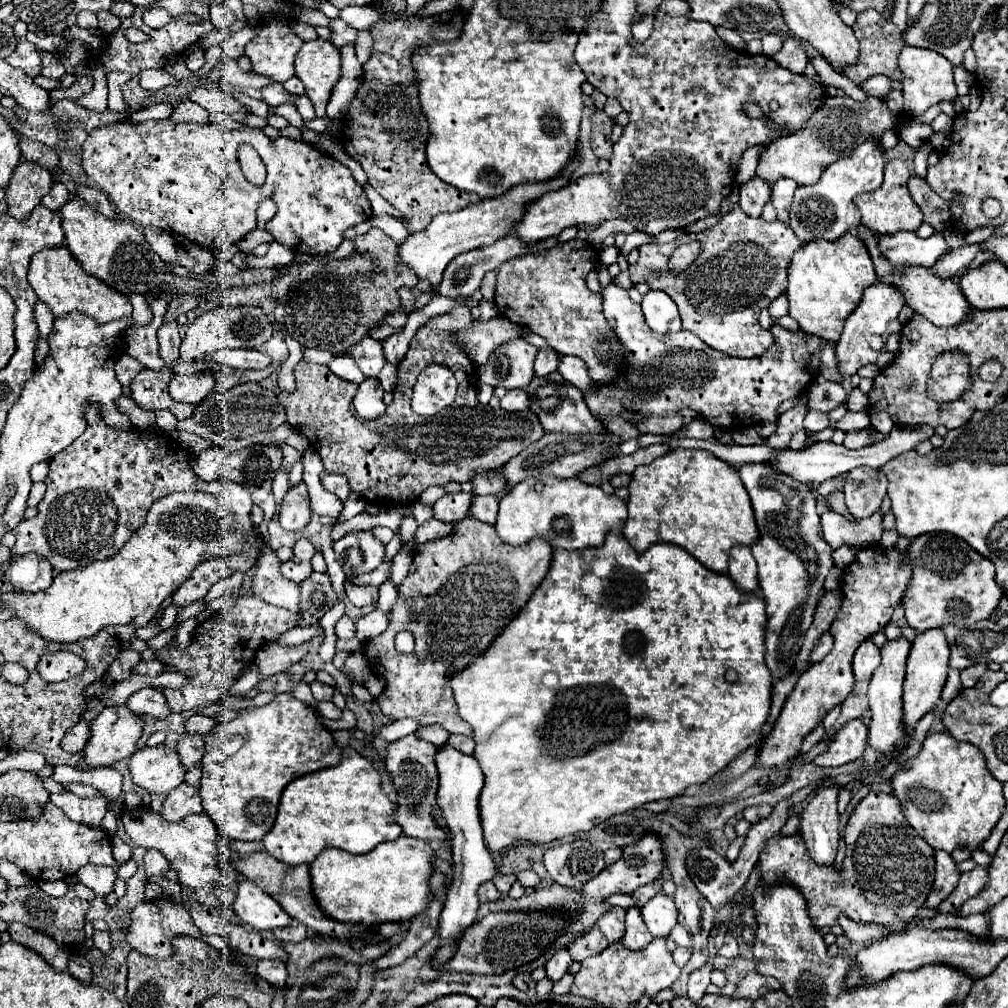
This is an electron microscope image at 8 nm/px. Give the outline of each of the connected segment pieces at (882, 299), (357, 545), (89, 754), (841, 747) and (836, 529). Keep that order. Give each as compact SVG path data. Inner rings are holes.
M876 282L874 286L864 290L864 298L860 306L848 316L844 322L844 330L840 340L836 342L836 360L838 360L838 372L840 372L840 382L854 376L858 368L866 364L874 364L880 356L880 352L886 346L886 340L890 334L900 334L902 324L898 322L898 314L904 308L904 298L902 294L888 284Z
M350 532L334 542L334 554L346 576L376 570L384 562L384 544L370 532Z
M106 706L92 722L90 722L90 740L84 748L84 758L90 766L110 766L122 758L130 758L136 750L136 742L140 740L144 730L144 720L138 714L130 714L126 706Z
M850 720L832 736L826 752L814 758L814 764L828 768L858 760L864 754L866 742L868 728L862 724L862 720Z
M826 510L822 516L822 534L824 540L832 548L840 546L874 546L880 542L882 536L882 518L884 514L878 510L876 514L848 522L844 516L840 516L834 510Z

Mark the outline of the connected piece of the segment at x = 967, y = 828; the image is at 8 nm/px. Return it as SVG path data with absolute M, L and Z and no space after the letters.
M948 732L926 736L922 750L912 760L900 764L898 772L892 776L892 794L900 800L906 820L920 834L920 838L924 838L934 850L946 852L952 852L956 848L978 850L1000 820L1006 802L1002 796L1002 784L988 772L980 748L968 742L960 742Z

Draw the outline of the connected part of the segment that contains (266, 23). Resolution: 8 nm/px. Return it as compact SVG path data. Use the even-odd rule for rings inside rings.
M284 14L260 20L260 32L256 34L256 38L252 38L246 44L246 50L244 50L244 54L252 62L252 72L254 74L266 76L266 78L270 78L274 82L280 82L280 84L294 76L294 58L296 58L296 54L298 54L298 50L302 48L304 42L292 32L290 20L292 18L288 18Z

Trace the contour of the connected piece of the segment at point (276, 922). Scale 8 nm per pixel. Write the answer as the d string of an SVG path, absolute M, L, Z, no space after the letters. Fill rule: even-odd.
M248 880L240 882L232 910L242 920L242 924L248 924L254 930L274 930L290 926L292 922L292 918L276 900L272 900L266 892Z

